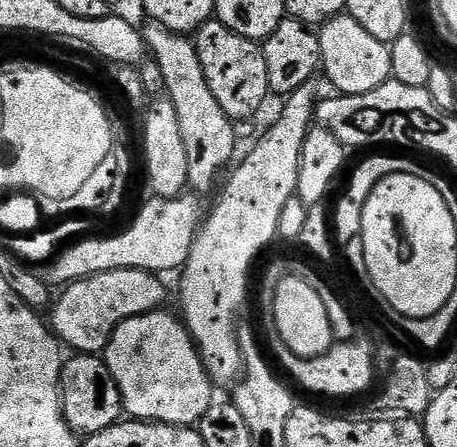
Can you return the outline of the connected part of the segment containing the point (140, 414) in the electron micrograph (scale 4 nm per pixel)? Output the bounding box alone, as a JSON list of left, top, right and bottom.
[104,308,215,427]

